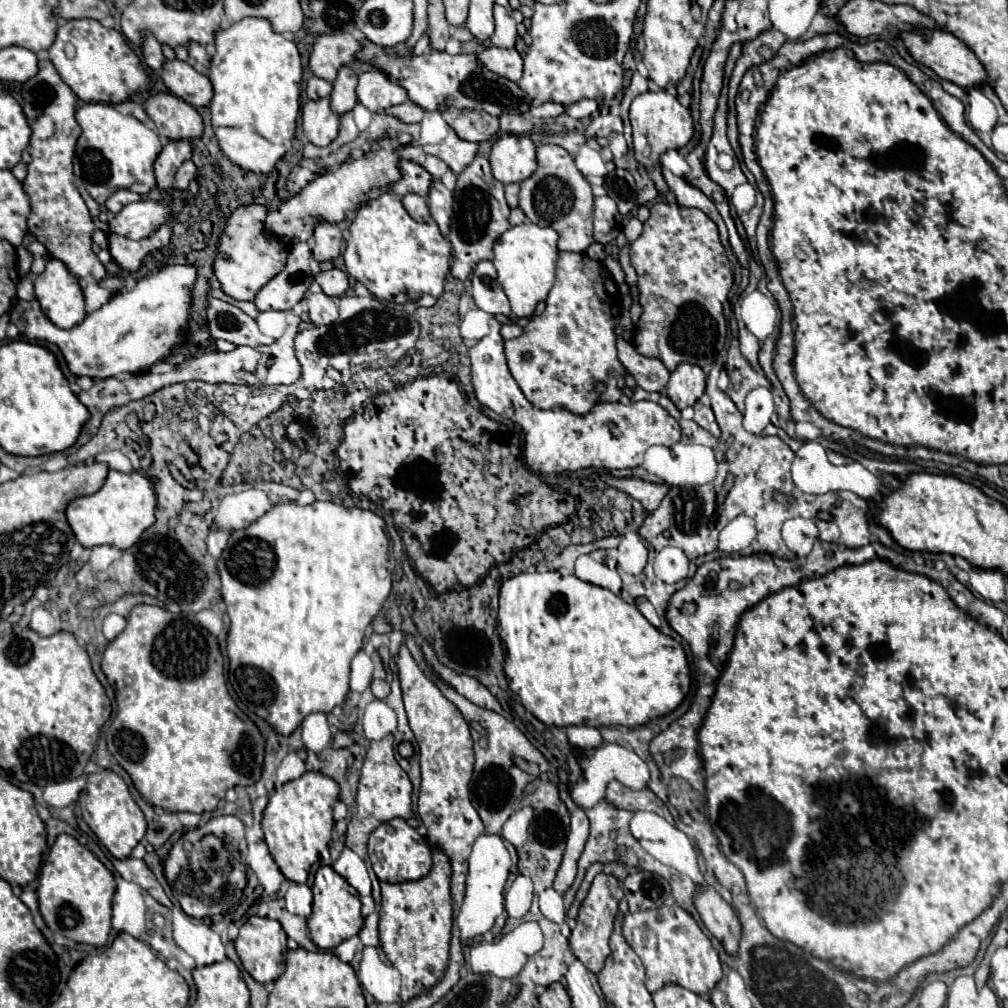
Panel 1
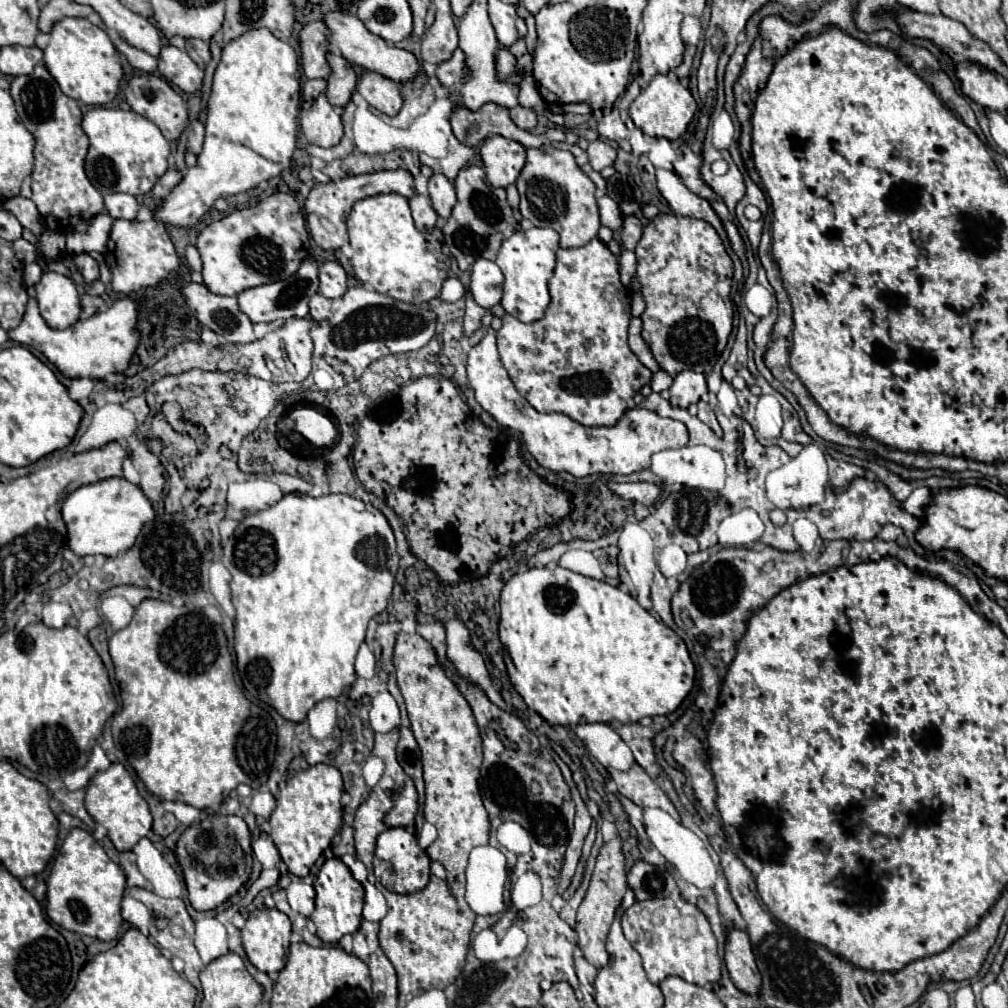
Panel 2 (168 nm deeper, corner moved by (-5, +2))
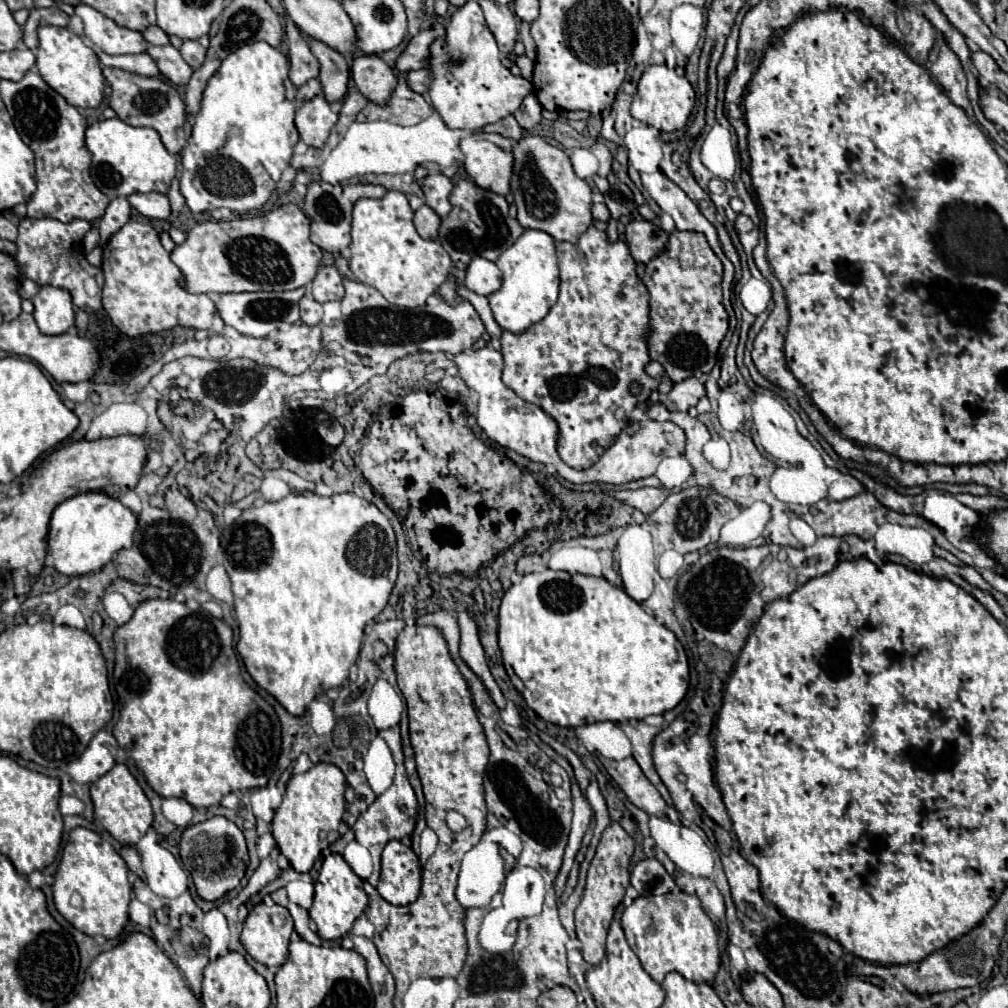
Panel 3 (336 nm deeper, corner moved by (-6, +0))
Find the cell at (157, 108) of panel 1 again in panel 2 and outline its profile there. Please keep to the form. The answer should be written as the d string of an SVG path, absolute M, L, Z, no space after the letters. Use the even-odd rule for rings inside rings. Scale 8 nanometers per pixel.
M140 74L140 76L132 76L126 86L124 86L124 98L126 102L130 104L130 108L144 116L146 120L154 122L162 136L166 140L178 140L188 124L188 110L186 110L186 102L182 100L182 96L178 92L172 90L172 86L160 78L160 76L154 76L154 74Z

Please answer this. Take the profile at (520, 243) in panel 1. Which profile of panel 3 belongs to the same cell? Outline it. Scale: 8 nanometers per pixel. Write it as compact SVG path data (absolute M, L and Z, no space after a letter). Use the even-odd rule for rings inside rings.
M525 230L499 260L503 284L497 292L489 294L489 304L497 324L509 332L525 332L529 326L543 320L559 296L559 268L555 256L555 240L541 230Z

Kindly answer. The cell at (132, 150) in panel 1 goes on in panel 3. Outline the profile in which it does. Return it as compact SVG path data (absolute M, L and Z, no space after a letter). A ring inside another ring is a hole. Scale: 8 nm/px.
M119 118L97 120L89 124L87 148L93 154L91 160L91 178L95 186L109 198L131 196L135 192L165 192L177 172L175 154L167 152L157 130L153 128L135 128Z

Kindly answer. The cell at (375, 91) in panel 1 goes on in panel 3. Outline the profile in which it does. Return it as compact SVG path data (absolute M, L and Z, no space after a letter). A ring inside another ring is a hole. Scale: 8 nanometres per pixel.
M377 54L357 56L351 76L359 92L373 104L387 104L397 84L395 72Z

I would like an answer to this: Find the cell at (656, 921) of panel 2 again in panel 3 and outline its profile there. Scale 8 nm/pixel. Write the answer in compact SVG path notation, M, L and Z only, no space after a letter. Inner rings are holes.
M675 888L667 896L639 896L621 916L621 926L631 950L641 960L643 970L657 982L669 972L679 972L689 982L713 982L719 970L717 932L703 912L697 896Z

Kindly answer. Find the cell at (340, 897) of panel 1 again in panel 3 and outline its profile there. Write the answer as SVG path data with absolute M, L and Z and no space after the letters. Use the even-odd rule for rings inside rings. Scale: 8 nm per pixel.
M329 854L319 870L319 878L315 882L313 906L309 908L309 916L317 924L317 934L323 940L337 940L343 934L351 932L353 922L365 912L367 902L369 898L363 890L363 880L355 876L355 872L349 868L349 864L343 860L341 854Z

